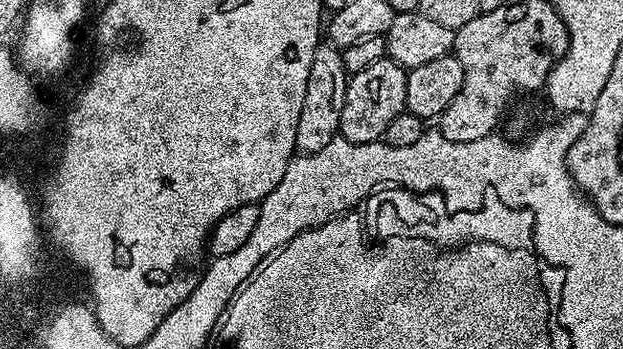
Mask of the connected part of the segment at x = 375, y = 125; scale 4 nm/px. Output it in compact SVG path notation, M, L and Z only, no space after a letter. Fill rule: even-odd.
M383 58L372 62L372 66L364 66L364 70L353 73L347 79L344 106L340 110L338 123L341 139L357 144L372 144L385 137L392 118L406 111L406 73L407 69L395 60Z

